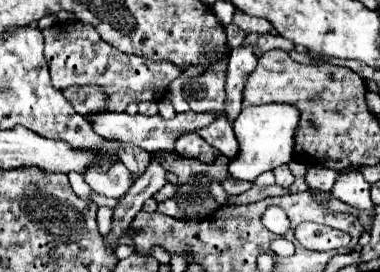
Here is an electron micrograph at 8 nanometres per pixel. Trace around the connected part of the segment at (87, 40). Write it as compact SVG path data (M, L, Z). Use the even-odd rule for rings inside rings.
M56 22L54 26L42 30L42 34L46 40L44 56L50 68L54 88L66 90L70 86L86 84L100 86L104 88L102 92L108 98L108 108L114 112L124 112L130 102L158 102L160 98L164 98L168 84L184 72L180 70L180 66L172 66L172 62L166 60L156 62L150 58L120 52L118 48L104 42L96 28L88 22Z

